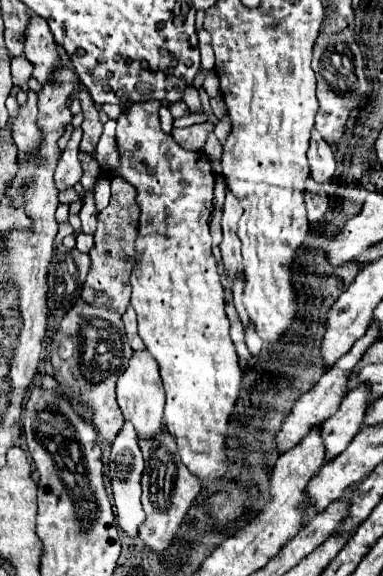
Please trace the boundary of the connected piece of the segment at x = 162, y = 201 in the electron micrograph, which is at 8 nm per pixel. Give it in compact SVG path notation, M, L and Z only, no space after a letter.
M146 101L134 103L132 107L128 107L128 115L120 115L116 127L120 167L102 171L102 175L108 179L122 177L130 185L134 185L138 193L136 203L140 207L140 221L136 239L136 265L130 275L130 305L138 315L138 335L160 365L160 375L166 391L164 419L168 431L178 441L182 463L200 479L214 483L228 469L228 461L224 455L226 435L222 431L228 429L228 419L242 385L242 369L238 365L238 355L228 333L230 323L224 313L224 291L220 285L220 275L216 271L212 237L208 231L208 217L214 211L214 173L210 169L210 161L202 153L182 149L172 139L172 135L166 135L160 129L158 109L158 101Z

